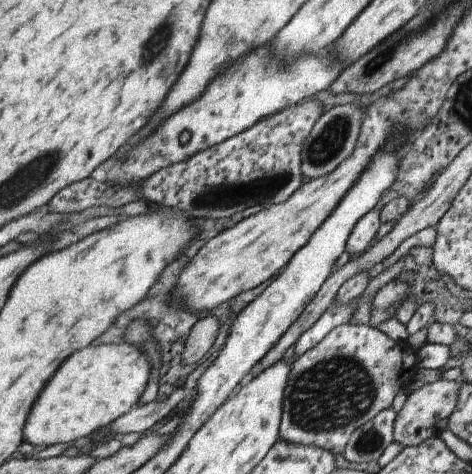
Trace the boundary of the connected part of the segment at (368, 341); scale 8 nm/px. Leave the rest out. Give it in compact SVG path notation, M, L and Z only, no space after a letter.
M344 323L336 328L333 328L318 344L316 344L316 346L309 348L306 352L304 352L304 354L302 354L302 356L296 357L293 360L294 362L291 364L289 379L282 401L283 411L279 426L280 438L289 443L320 447L324 451L333 453L334 456L343 454L344 449L346 448L346 443L349 441L350 435L354 432L354 430L356 430L359 426L366 424L366 422L368 422L371 418L374 418L374 416L376 416L376 414L378 414L381 410L392 408L392 401L399 390L406 392L408 384L414 380L418 370L415 355L416 351L406 343L393 341L384 332L380 331L376 327L371 327L370 325Z

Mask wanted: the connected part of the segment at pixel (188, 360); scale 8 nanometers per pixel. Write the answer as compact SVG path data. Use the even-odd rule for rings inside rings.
M206 315L193 324L183 350L185 364L192 364L200 360L212 348L221 324L218 317L214 315Z

